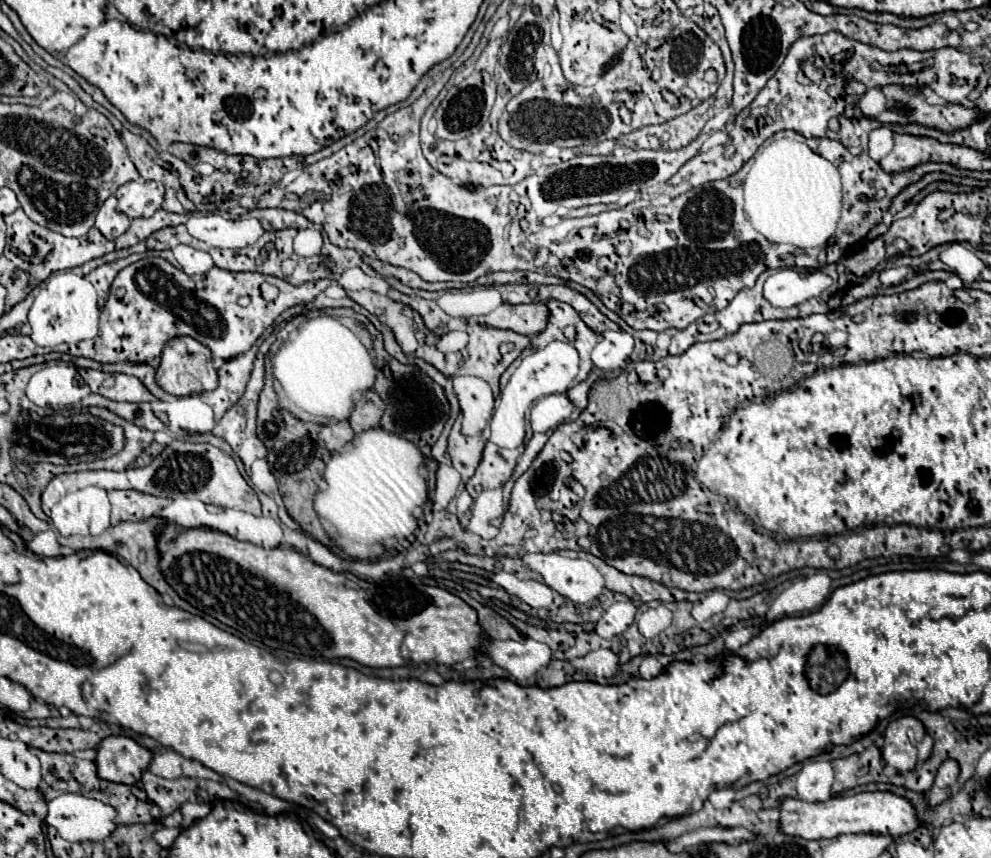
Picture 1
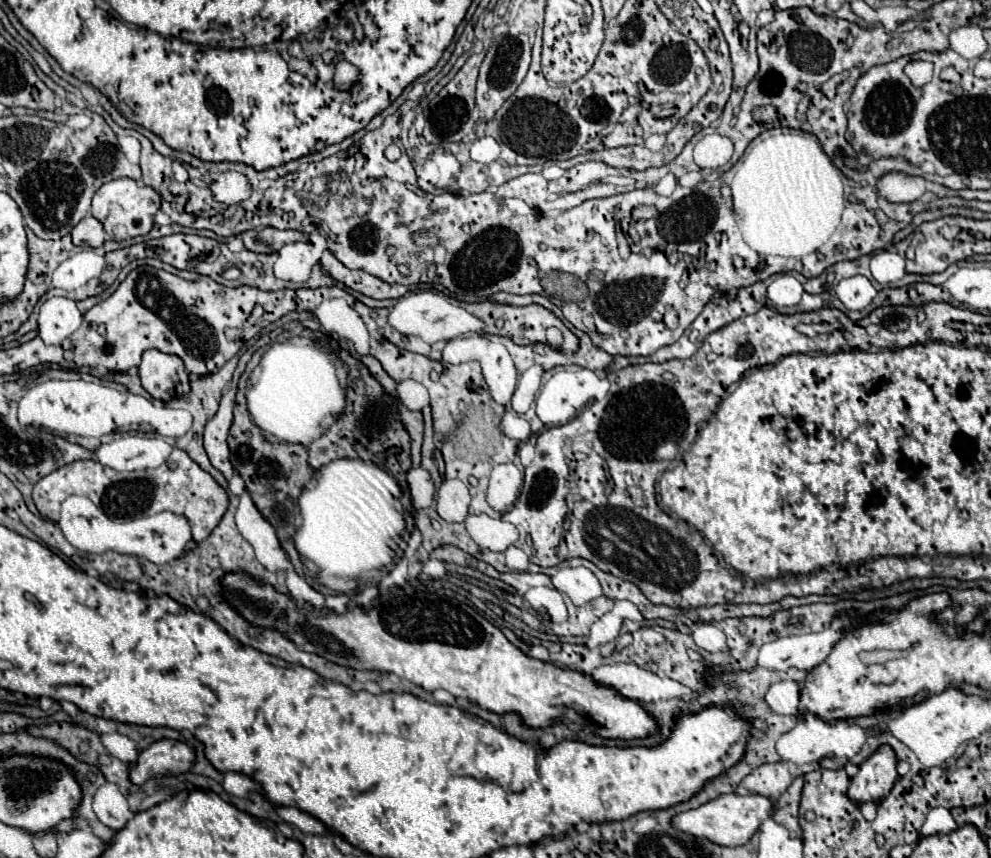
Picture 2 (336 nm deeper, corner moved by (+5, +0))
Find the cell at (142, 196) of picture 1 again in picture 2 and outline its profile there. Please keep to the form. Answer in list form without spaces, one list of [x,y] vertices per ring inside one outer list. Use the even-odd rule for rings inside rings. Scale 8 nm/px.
[[[125,177],[125,179],[109,181],[107,185],[101,185],[97,189],[97,193],[93,197],[91,213],[93,213],[93,217],[97,217],[105,225],[109,239],[125,241],[125,239],[133,239],[137,235],[149,233],[149,229],[153,227],[153,217],[155,217],[159,205],[161,205],[161,199],[159,199],[159,193],[155,193],[155,189]]]

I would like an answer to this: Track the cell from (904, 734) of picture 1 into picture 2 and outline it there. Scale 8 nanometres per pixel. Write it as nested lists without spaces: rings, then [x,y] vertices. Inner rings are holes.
[[[881,745],[851,779],[849,797],[857,803],[881,801],[897,781],[897,757],[889,745]]]

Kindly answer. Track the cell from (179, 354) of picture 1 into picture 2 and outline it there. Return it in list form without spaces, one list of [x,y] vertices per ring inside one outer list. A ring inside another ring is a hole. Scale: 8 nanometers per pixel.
[[[149,349],[143,353],[139,377],[145,391],[161,401],[171,401],[191,391],[189,373],[183,359],[177,355],[161,353],[157,349]]]

